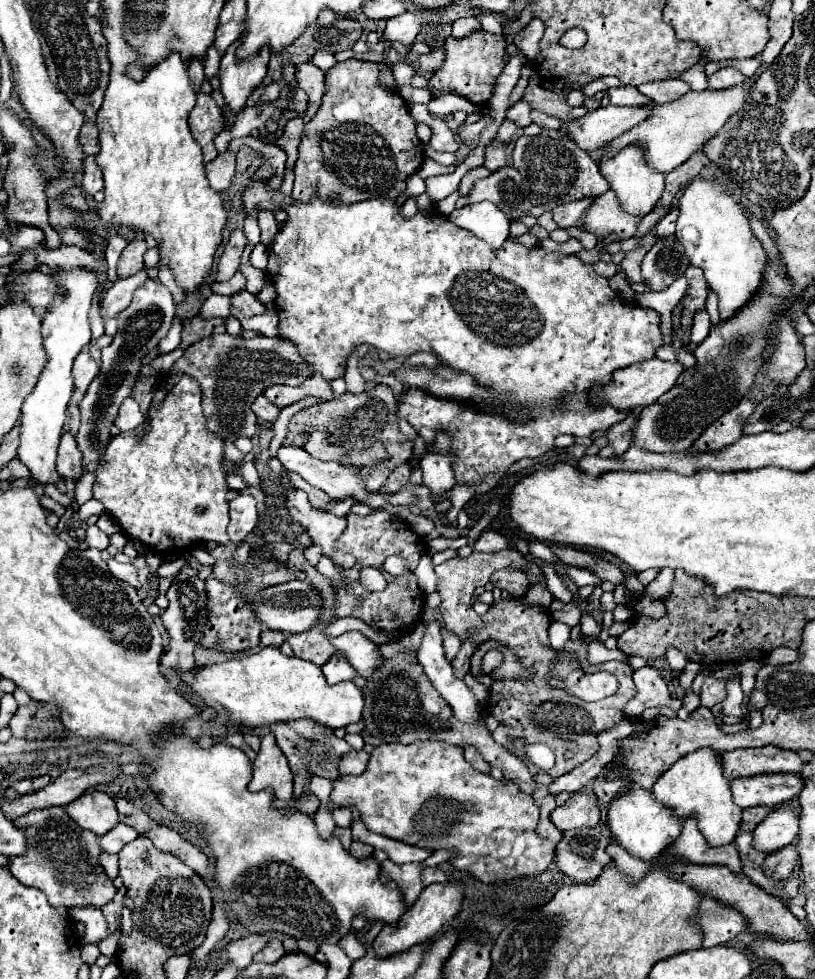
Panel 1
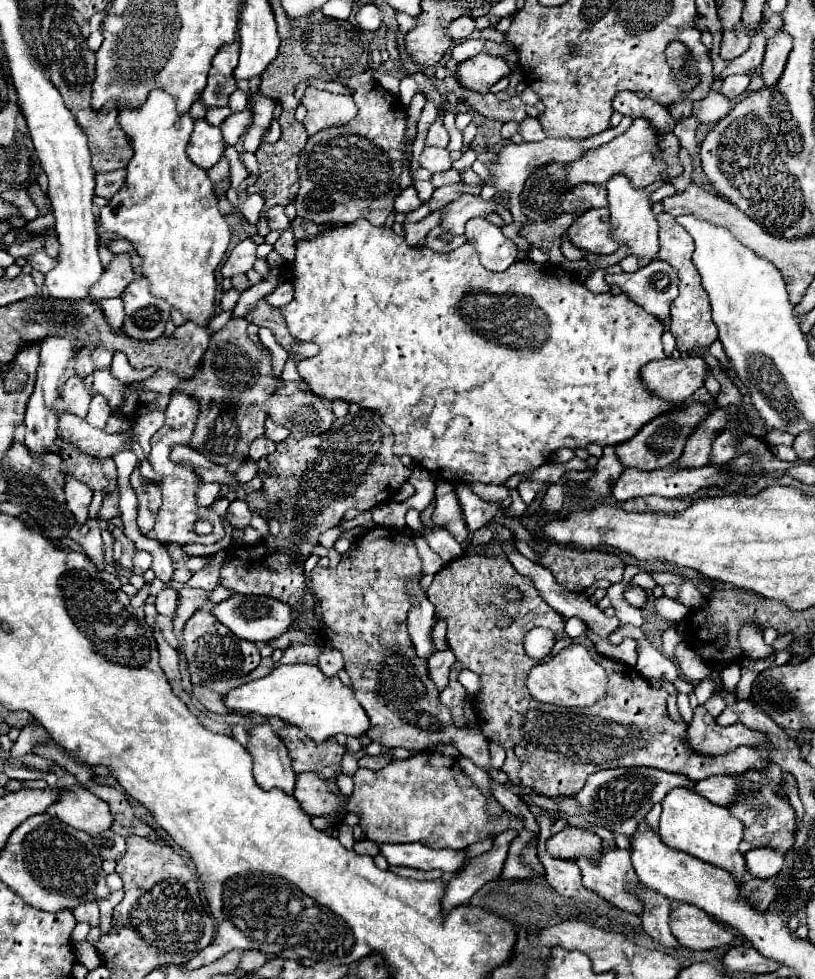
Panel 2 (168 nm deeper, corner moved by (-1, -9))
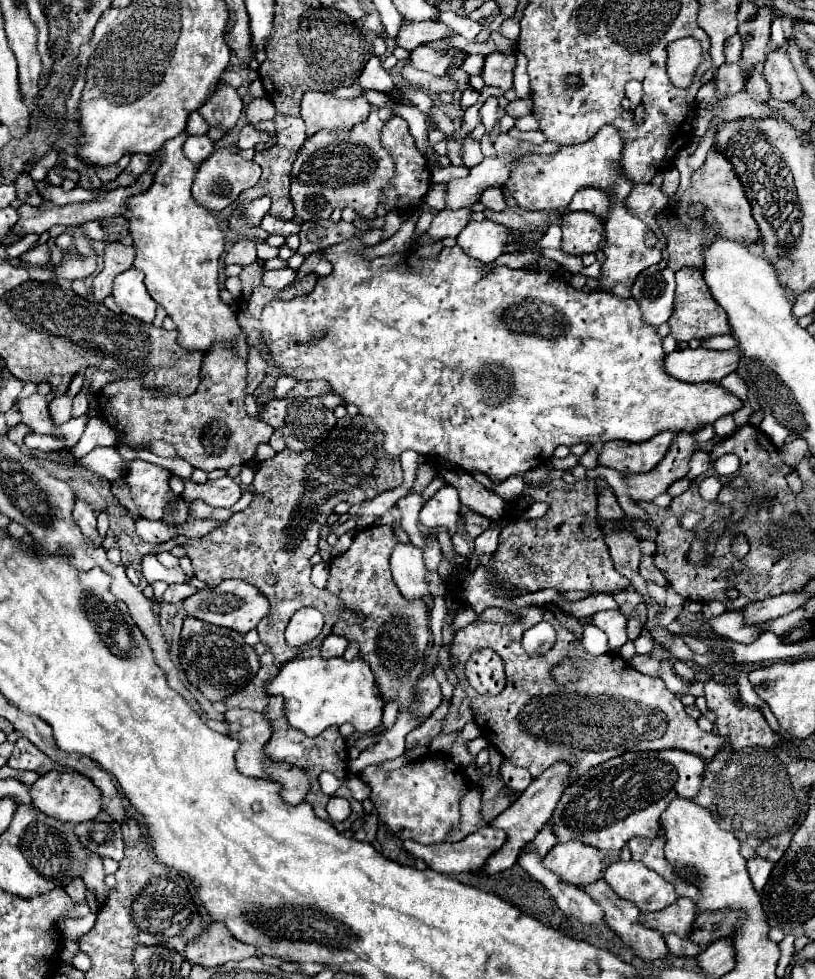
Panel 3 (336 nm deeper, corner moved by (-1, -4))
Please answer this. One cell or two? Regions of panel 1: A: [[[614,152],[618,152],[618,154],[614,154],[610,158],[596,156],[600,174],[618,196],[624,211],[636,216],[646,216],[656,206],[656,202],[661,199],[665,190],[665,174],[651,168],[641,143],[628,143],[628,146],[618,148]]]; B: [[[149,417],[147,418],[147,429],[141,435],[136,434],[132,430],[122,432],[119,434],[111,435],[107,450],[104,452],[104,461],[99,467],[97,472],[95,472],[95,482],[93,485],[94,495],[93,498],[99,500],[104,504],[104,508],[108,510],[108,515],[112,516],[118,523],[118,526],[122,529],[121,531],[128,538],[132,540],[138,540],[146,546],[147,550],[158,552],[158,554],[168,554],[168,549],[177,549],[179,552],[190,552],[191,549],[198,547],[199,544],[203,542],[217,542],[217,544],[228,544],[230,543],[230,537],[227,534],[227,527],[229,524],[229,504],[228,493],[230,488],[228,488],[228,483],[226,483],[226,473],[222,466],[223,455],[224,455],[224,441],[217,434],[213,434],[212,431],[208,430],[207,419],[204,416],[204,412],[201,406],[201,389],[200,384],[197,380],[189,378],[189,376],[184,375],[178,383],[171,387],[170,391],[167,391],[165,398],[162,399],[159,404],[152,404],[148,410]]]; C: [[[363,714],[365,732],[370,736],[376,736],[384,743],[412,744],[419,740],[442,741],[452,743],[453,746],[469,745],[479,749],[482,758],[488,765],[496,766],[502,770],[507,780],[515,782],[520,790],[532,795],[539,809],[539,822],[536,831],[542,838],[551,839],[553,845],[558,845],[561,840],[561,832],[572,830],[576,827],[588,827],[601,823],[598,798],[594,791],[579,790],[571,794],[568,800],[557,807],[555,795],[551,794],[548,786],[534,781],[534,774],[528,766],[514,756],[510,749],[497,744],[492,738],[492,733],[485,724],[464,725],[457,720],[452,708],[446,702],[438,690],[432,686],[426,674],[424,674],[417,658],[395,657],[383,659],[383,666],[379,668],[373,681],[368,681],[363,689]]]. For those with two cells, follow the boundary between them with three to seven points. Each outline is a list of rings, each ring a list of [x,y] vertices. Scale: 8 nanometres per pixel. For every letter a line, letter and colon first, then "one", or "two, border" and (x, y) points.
A: one
B: one
C: two, border (557, 807), (549, 814), (549, 819), (561, 831)

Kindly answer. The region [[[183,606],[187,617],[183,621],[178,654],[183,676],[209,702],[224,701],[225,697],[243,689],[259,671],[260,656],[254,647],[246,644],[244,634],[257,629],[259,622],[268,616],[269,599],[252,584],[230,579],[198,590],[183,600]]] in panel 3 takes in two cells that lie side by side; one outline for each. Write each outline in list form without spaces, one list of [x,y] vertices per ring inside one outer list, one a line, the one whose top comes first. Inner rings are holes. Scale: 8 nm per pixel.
[[[241,579],[225,580],[214,587],[198,590],[196,594],[183,600],[183,606],[187,615],[210,624],[229,628],[241,635],[257,629],[259,622],[267,617],[270,611],[269,599],[255,586]]]
[[[189,615],[185,617],[182,628],[178,657],[184,670],[183,676],[209,702],[224,701],[225,697],[243,689],[257,675],[260,656],[256,654],[254,647],[246,644],[244,635]]]

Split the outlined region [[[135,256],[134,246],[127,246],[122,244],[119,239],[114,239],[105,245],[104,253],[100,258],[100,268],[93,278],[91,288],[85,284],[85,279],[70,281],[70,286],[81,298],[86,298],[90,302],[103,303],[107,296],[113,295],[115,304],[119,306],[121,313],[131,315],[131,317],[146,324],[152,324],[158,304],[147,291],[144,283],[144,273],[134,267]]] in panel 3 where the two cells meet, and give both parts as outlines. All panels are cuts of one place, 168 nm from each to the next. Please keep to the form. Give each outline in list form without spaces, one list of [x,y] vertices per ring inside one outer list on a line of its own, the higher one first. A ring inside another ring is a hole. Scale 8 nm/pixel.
[[[114,239],[105,245],[100,258],[100,268],[93,278],[91,288],[85,284],[85,279],[70,281],[70,286],[81,298],[103,303],[107,296],[112,295],[116,276],[134,267],[135,256],[134,246],[127,246],[119,239]]]
[[[131,267],[116,276],[112,295],[121,313],[152,324],[158,304],[149,295],[144,279],[144,273]]]

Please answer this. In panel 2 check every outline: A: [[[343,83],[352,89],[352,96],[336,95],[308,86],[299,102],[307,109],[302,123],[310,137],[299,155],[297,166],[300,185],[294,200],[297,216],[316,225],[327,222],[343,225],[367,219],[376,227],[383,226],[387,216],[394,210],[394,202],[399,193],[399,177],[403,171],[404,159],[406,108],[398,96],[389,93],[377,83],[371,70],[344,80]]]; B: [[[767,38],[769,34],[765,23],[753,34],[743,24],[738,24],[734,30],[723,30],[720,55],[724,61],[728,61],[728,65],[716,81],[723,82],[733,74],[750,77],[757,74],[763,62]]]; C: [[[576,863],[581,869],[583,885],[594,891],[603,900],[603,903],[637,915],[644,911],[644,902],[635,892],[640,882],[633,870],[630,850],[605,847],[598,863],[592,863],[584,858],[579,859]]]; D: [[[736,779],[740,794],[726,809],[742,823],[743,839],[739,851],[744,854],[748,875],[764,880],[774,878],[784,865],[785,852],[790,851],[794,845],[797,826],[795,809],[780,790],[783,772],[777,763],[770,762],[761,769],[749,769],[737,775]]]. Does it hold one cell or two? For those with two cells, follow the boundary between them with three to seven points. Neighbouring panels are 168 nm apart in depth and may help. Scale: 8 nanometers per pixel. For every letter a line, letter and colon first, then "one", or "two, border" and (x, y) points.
A: two, border (352, 96), (357, 107), (354, 117), (343, 125), (324, 128), (310, 136)
B: two, border (751, 34), (748, 47), (740, 55), (728, 62)
C: one
D: two, border (744, 854), (751, 848), (758, 847), (772, 848), (783, 854)

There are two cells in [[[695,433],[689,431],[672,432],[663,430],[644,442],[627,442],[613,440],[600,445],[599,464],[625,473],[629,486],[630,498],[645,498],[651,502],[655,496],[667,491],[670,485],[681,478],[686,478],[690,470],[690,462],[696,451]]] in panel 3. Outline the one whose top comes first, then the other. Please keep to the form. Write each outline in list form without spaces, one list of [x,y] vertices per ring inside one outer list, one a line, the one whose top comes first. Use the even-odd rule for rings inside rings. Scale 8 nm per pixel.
[[[663,430],[644,442],[605,442],[599,447],[599,464],[626,475],[650,472],[664,458],[674,438],[675,432]]]
[[[676,432],[676,438],[673,439],[669,450],[653,470],[626,476],[629,486],[628,496],[645,498],[645,502],[651,502],[655,496],[666,492],[673,482],[686,478],[690,470],[691,458],[696,451],[695,439],[695,433]]]

